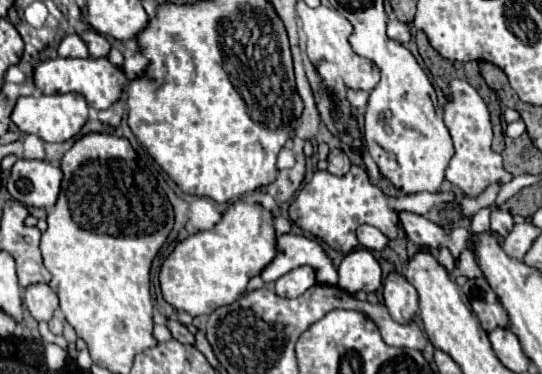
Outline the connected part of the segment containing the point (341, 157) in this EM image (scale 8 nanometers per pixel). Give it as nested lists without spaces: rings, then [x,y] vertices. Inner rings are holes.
[[[332,149],[328,155],[328,171],[332,175],[346,175],[350,169],[350,159],[346,157],[346,153],[342,149]]]

